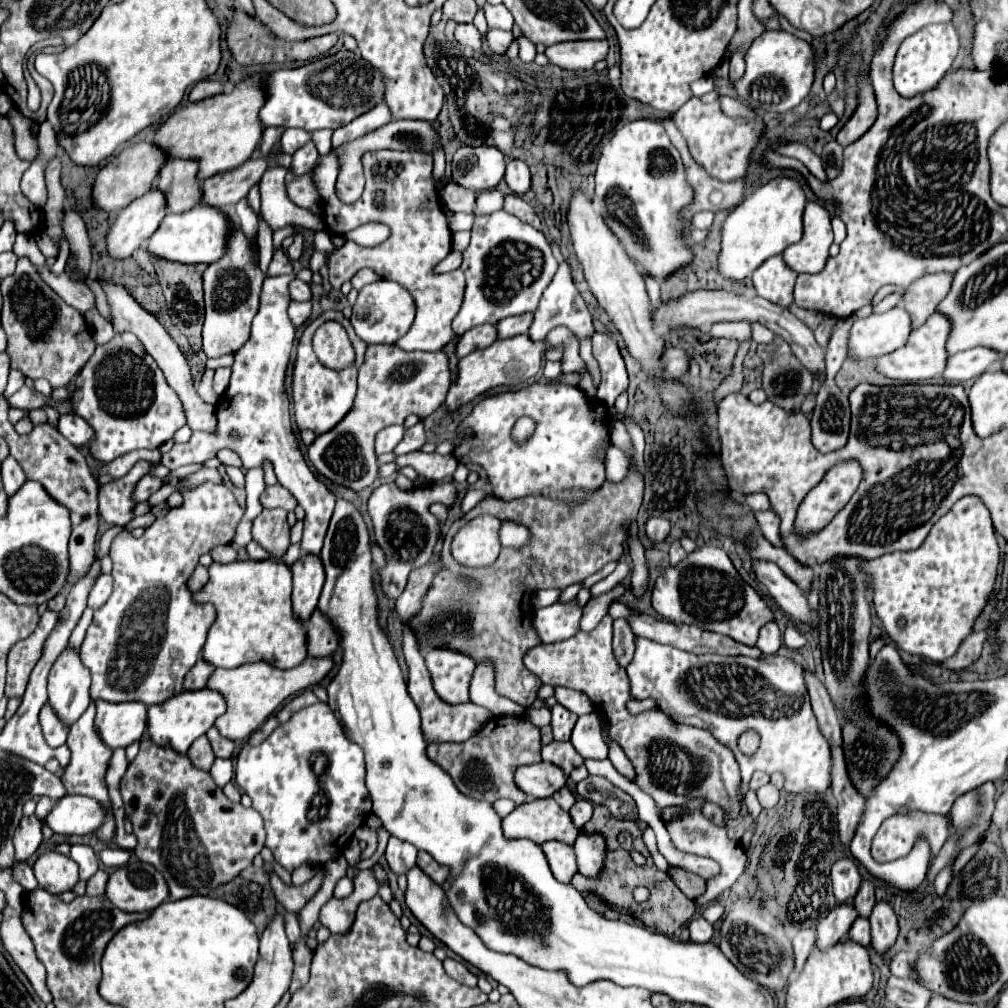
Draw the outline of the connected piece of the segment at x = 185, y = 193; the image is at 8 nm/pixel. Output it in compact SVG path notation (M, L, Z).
M168 160L154 184L166 198L166 210L172 214L186 212L200 202L200 182L196 180L196 162Z

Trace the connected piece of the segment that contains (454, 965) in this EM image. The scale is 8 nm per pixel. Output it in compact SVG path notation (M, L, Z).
M446 958L446 960L444 960L444 970L448 972L450 978L454 978L454 980L460 982L460 984L476 986L476 982L478 982L478 978L476 978L462 962L456 962L456 960L452 960L452 958Z

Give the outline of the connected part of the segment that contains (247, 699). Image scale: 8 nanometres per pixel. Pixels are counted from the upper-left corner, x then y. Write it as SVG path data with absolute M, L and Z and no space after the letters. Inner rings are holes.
M308 656L302 664L298 664L296 668L290 670L276 670L266 662L254 662L254 664L242 664L234 670L222 670L216 668L212 672L212 676L206 682L206 688L212 688L216 692L220 692L226 700L226 712L216 720L216 728L220 732L220 736L232 740L232 742L244 742L248 740L248 736L260 728L270 716L272 712L282 706L288 698L296 696L298 692L318 684L330 670L332 670L332 660L330 658L312 658Z

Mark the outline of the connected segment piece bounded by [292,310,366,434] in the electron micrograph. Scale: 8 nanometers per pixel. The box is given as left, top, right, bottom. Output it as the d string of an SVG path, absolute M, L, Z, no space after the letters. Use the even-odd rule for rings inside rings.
M330 310L330 312L324 312L322 316L318 316L314 322L310 322L298 342L298 354L296 354L296 364L294 364L294 378L292 378L292 396L294 396L294 410L296 410L296 424L300 430L314 430L316 434L322 434L322 432L328 432L330 428L334 428L342 418L344 414L352 408L352 402L354 402L354 396L356 396L356 374L358 374L358 368L364 360L364 352L366 352L366 344L354 334L354 328L350 324L350 320L346 320L342 316L342 312L336 312L336 310ZM326 320L336 320L336 322L342 322L342 326L346 328L348 336L350 336L350 342L354 346L354 352L356 352L356 360L350 368L344 368L344 370L330 370L326 368L316 356L314 356L314 350L312 350L312 336L314 332L326 322Z

